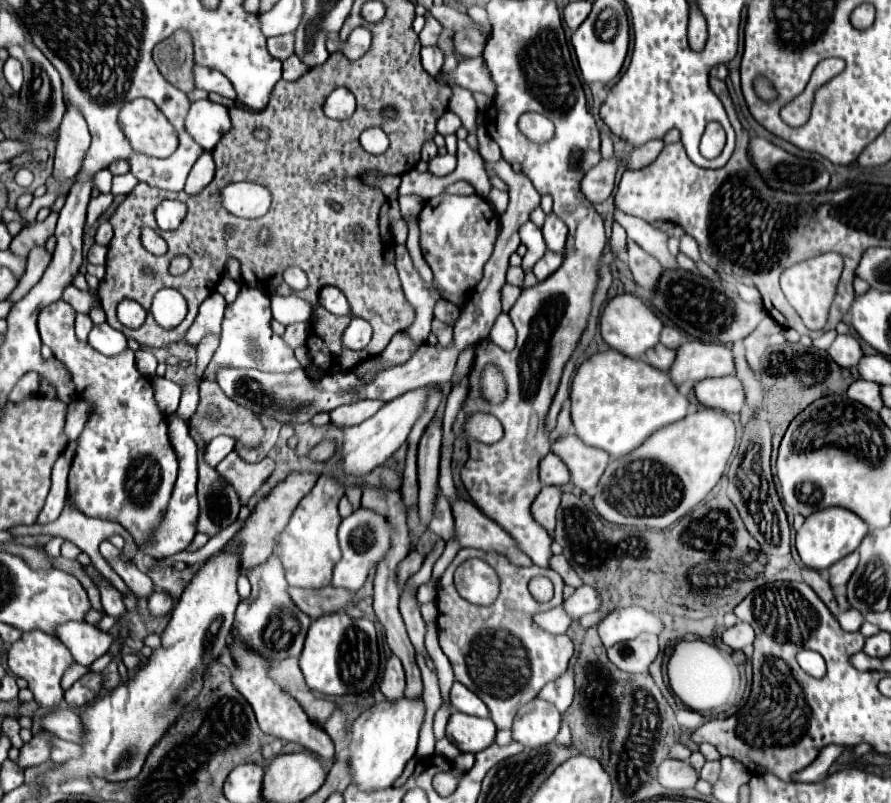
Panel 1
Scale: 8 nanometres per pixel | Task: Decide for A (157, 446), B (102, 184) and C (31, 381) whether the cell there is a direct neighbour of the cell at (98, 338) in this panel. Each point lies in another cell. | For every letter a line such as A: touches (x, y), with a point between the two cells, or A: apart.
A: touches (104, 354)
B: apart
C: apart

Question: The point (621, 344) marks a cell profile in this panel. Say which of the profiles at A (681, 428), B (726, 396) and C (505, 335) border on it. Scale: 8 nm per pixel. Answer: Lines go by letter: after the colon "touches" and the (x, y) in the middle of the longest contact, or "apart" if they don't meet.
A: apart
B: apart
C: apart

